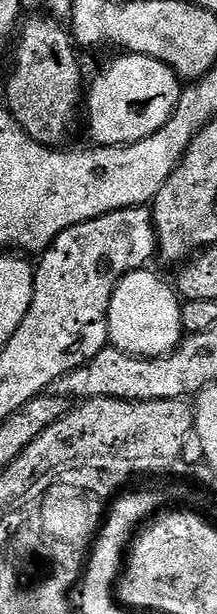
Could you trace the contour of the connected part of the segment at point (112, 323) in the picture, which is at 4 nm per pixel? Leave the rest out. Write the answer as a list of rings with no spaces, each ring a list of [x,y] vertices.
[[[151,268],[124,274],[111,291],[107,304],[107,336],[110,345],[126,354],[136,354],[139,358],[159,358],[162,354],[169,354],[185,337],[181,320],[182,311],[181,298],[175,295],[174,288],[165,279],[158,278]]]

